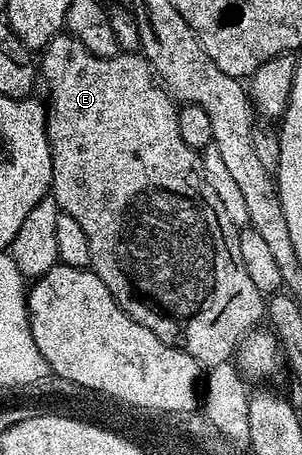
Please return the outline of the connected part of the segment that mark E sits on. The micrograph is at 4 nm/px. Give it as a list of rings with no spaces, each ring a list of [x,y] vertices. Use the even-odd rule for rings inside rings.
[[[59,34],[53,36],[40,52],[40,76],[46,79],[46,88],[50,91],[50,100],[46,104],[46,133],[50,139],[52,154],[52,170],[54,182],[52,198],[59,209],[69,219],[80,222],[84,234],[88,237],[88,250],[92,250],[90,268],[104,286],[116,298],[116,302],[131,318],[140,322],[160,342],[173,348],[187,352],[203,369],[209,370],[227,363],[237,353],[238,343],[247,332],[253,332],[264,320],[264,294],[256,290],[252,278],[248,278],[248,270],[244,270],[244,262],[240,258],[239,229],[228,218],[224,205],[212,186],[208,186],[206,176],[202,172],[201,155],[184,138],[180,138],[180,122],[178,121],[179,105],[173,96],[156,79],[146,57],[141,54],[119,54],[112,58],[94,56],[75,36]]]

